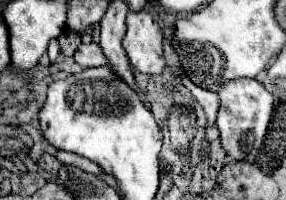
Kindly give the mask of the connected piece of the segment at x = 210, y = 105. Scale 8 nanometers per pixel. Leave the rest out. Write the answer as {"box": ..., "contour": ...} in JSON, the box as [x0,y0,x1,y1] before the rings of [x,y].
{"box":[180,75,218,127],"contour":[[[184,75],[180,77],[180,81],[182,81],[184,87],[188,87],[188,89],[192,91],[192,95],[196,97],[196,101],[204,107],[206,117],[208,117],[208,127],[212,127],[214,121],[216,121],[216,111],[218,111],[218,95],[212,93],[212,91],[208,91],[208,89],[202,89],[202,87],[194,85],[194,83],[192,83],[188,77],[184,77]]]}

